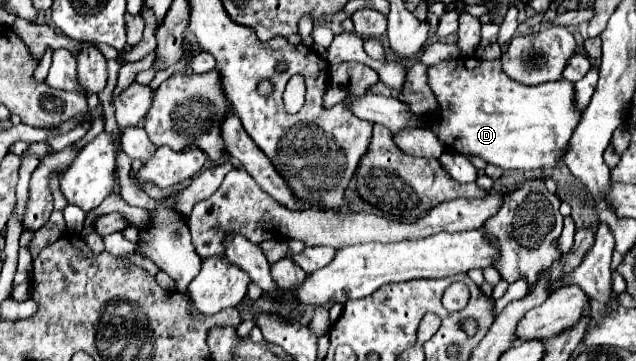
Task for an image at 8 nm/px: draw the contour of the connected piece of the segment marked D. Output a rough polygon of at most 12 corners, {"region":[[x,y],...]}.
{"region":[[501,58],[427,68],[421,116],[447,150],[553,168],[573,84],[513,82]]}

